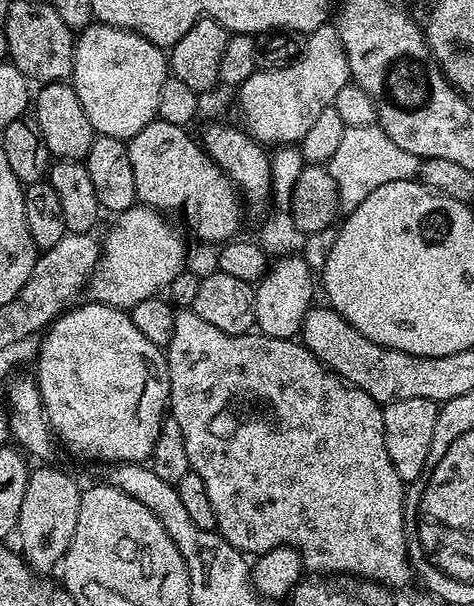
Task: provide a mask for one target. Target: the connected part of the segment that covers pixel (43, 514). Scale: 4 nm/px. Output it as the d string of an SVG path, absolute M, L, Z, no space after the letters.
M39 467L30 472L25 485L25 497L21 501L17 535L23 538L21 554L36 572L47 573L51 566L62 564L63 554L69 549L73 533L77 529L77 513L81 487L71 475L55 467Z

